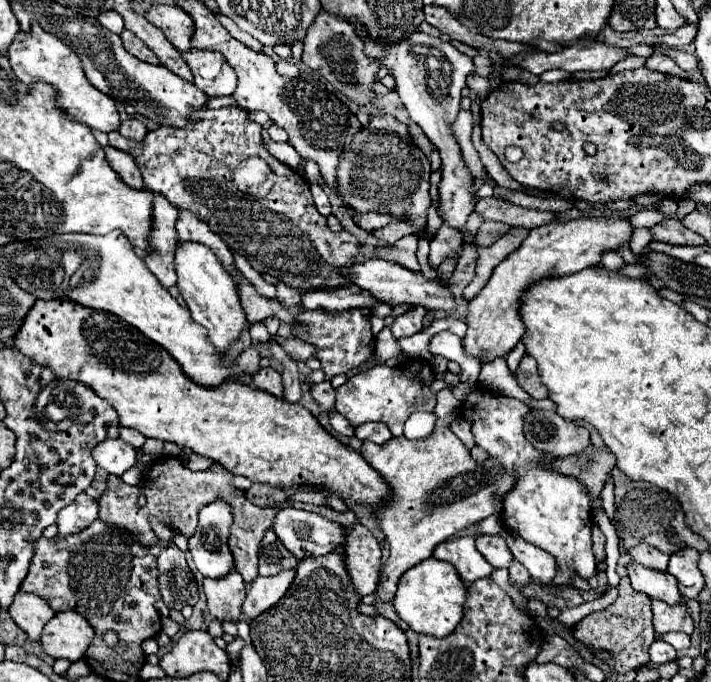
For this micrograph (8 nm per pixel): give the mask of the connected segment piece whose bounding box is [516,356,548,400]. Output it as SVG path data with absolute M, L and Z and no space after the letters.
M524 356L518 370L516 370L516 378L518 384L536 400L544 400L548 398L548 390L544 388L542 380L540 380L540 372L536 368L536 360L532 360L532 356Z

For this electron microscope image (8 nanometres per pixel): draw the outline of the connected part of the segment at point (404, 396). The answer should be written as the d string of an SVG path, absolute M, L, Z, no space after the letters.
M404 362L394 368L380 364L356 374L336 390L336 410L348 418L354 428L364 422L384 422L394 436L402 436L404 422L412 412L430 412L436 406L436 396L430 392L430 384L434 382L432 374L430 362Z

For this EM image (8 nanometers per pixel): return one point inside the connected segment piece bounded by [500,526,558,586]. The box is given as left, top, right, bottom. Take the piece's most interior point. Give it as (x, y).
(541, 566)

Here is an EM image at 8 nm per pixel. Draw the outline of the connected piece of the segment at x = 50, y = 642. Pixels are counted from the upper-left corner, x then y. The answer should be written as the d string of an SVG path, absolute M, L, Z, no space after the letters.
M76 612L56 614L42 632L42 650L52 658L64 658L76 662L84 656L88 644L94 638L94 630Z

